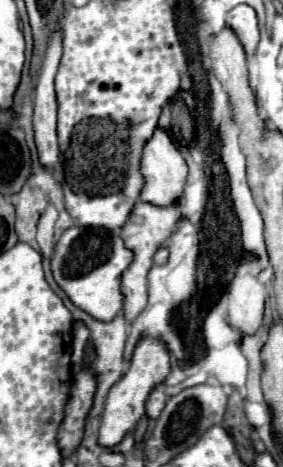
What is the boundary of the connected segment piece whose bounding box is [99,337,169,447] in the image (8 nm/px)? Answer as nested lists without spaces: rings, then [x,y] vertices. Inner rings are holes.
[[[151,337],[141,339],[133,353],[129,371],[111,387],[111,391],[105,399],[105,409],[103,409],[101,427],[99,427],[99,445],[101,447],[115,447],[125,437],[125,433],[135,429],[137,421],[145,415],[145,401],[147,401],[151,389],[157,387],[159,383],[163,383],[167,375],[169,375],[169,353],[167,353],[165,343],[159,339],[151,339]]]

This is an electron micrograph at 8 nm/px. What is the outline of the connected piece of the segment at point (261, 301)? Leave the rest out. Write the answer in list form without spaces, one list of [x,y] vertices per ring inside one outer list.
[[[235,275],[227,287],[229,323],[245,335],[253,335],[263,321],[267,289],[253,275]]]

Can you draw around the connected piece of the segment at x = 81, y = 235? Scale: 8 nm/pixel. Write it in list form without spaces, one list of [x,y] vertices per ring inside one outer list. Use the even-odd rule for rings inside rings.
[[[71,227],[55,245],[51,271],[67,297],[85,313],[99,321],[111,321],[123,307],[121,273],[131,263],[133,253],[123,245],[117,233],[99,227]]]

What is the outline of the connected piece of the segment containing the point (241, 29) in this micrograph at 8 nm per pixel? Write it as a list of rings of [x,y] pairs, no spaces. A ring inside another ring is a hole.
[[[237,5],[227,15],[227,25],[235,31],[247,55],[253,55],[259,43],[259,27],[255,9],[249,5]]]

